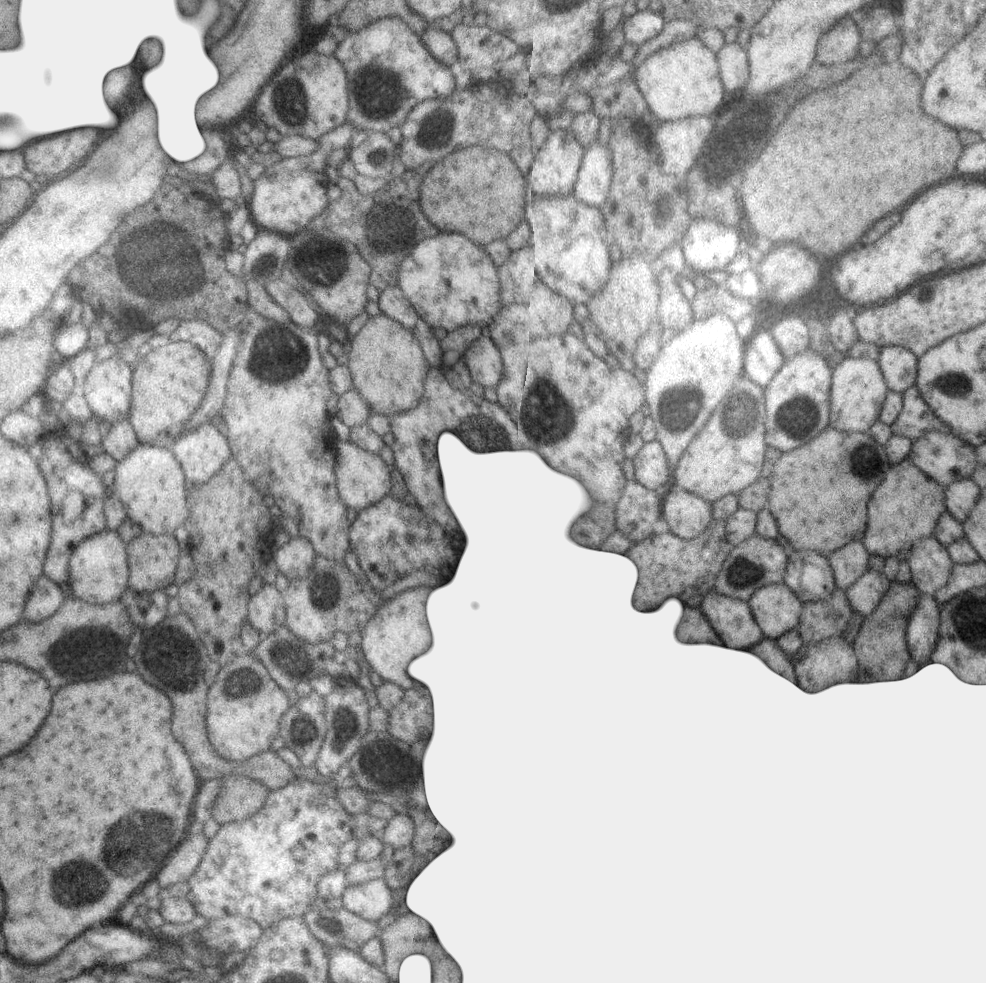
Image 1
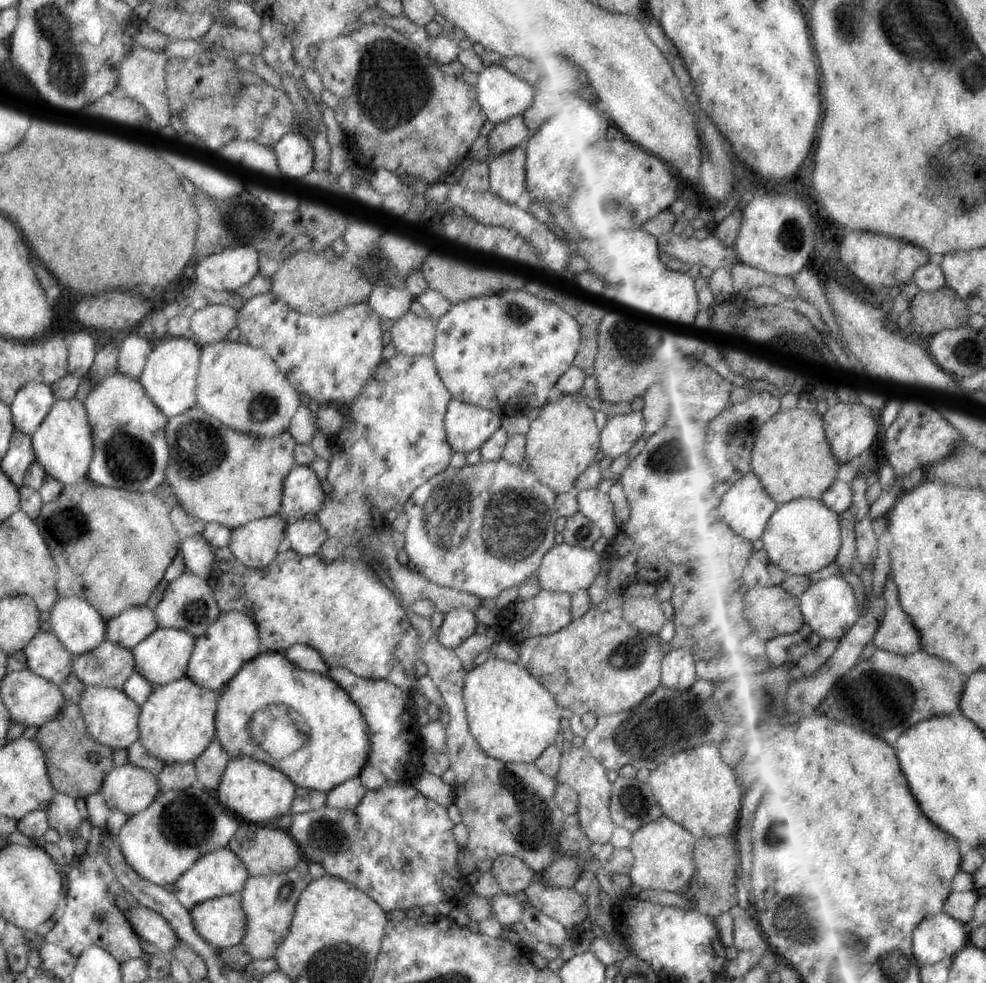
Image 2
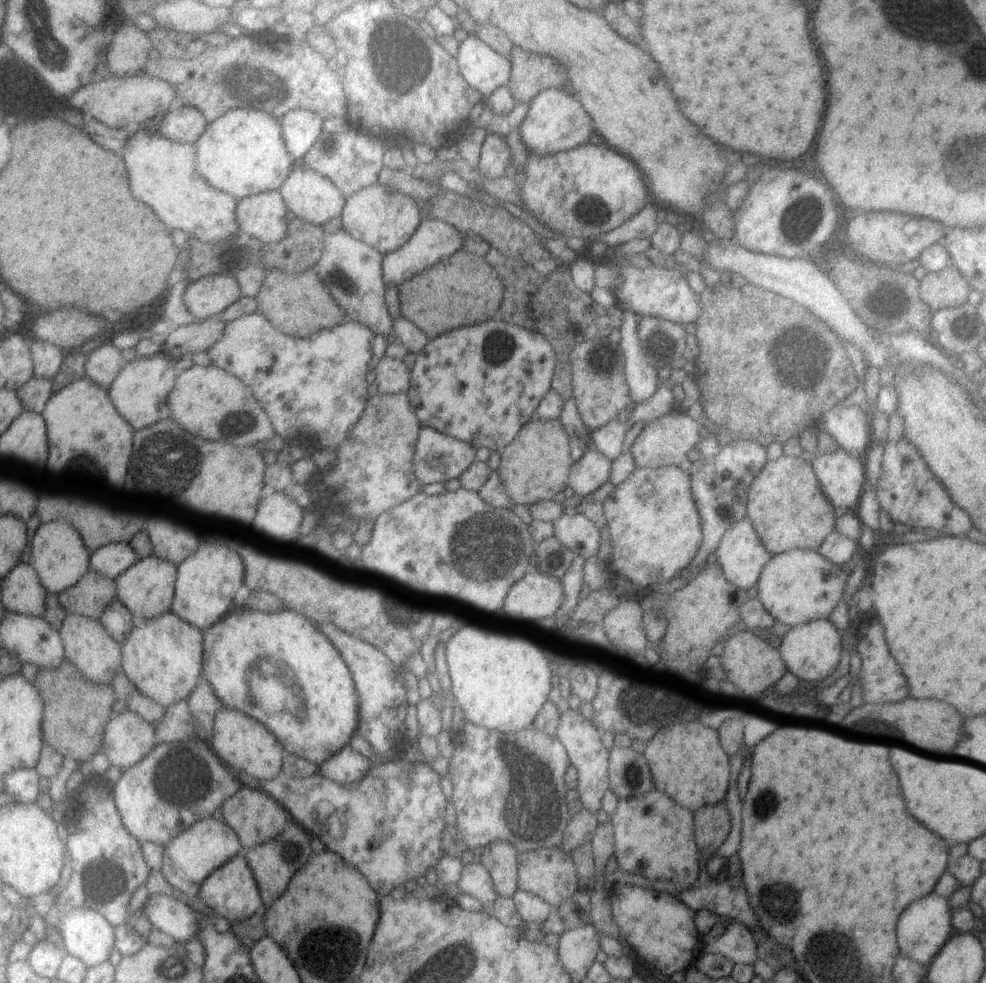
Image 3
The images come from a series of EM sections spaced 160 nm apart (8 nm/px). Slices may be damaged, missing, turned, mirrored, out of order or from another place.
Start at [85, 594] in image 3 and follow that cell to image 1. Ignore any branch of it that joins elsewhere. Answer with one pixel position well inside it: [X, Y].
[830, 618]

